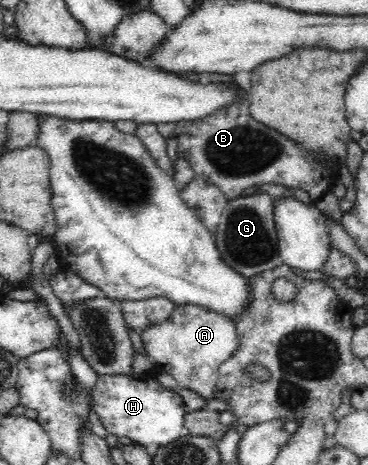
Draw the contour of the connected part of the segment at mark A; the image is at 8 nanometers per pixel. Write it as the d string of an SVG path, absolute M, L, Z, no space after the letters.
M200 305L177 306L165 321L144 327L140 337L146 355L161 367L161 372L173 376L179 385L196 391L206 401L215 395L219 365L239 346L234 320Z

